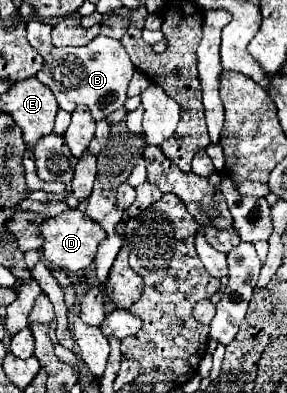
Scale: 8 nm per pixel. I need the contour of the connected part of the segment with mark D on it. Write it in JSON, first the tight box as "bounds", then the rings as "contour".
{"bounds":[41,209,105,271],"contour":[[[71,209],[67,213],[63,213],[63,215],[49,217],[47,221],[41,223],[41,233],[45,237],[45,241],[43,241],[43,257],[51,265],[57,265],[59,269],[67,269],[67,271],[87,269],[95,259],[97,247],[101,245],[101,241],[105,241],[103,227],[99,223],[95,223],[93,219],[89,219],[79,209]]]}

